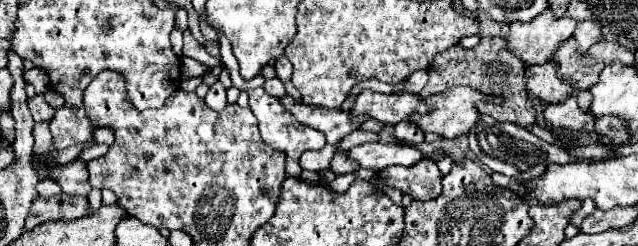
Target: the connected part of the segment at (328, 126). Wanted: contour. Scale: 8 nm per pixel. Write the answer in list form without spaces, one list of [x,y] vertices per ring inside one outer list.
[[[293,97],[281,99],[285,107],[289,107],[291,115],[299,119],[301,123],[307,123],[309,127],[315,127],[317,131],[323,131],[327,141],[331,145],[339,143],[345,135],[349,135],[353,129],[357,129],[365,119],[353,119],[349,111],[341,109],[325,109],[325,107],[307,107],[293,101]]]

